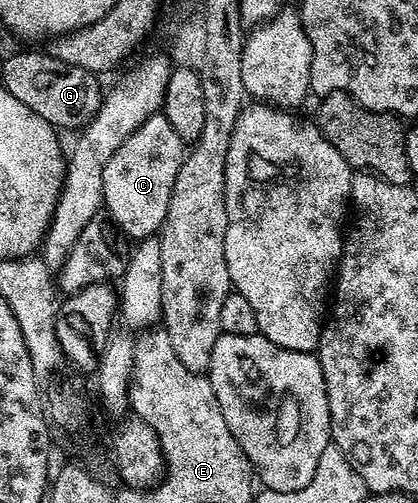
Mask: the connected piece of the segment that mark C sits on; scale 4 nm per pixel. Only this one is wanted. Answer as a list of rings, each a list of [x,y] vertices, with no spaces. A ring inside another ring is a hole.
[[[159,112],[144,120],[144,124],[116,148],[116,156],[112,156],[104,168],[102,200],[105,213],[110,213],[109,221],[133,240],[155,237],[166,218],[172,184],[176,184],[176,172],[180,172],[183,157],[184,144],[165,116]]]

